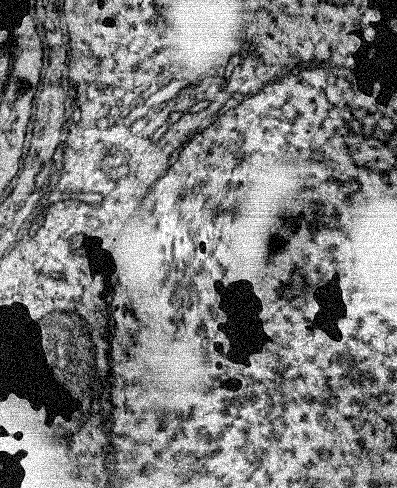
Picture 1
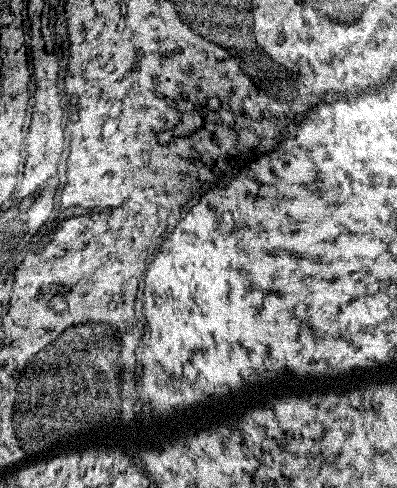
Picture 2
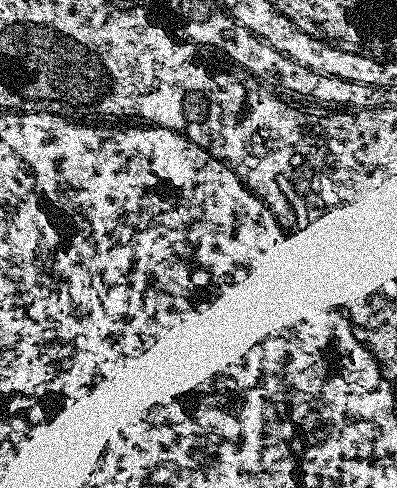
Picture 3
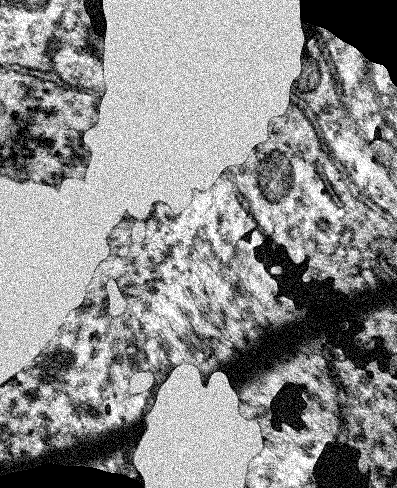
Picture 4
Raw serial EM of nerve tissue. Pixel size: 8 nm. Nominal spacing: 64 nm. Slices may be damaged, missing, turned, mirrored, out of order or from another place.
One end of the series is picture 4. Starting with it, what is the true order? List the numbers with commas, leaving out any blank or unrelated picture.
4, 3, 1, 2

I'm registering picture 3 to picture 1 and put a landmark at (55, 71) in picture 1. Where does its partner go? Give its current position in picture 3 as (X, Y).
(363, 95)

